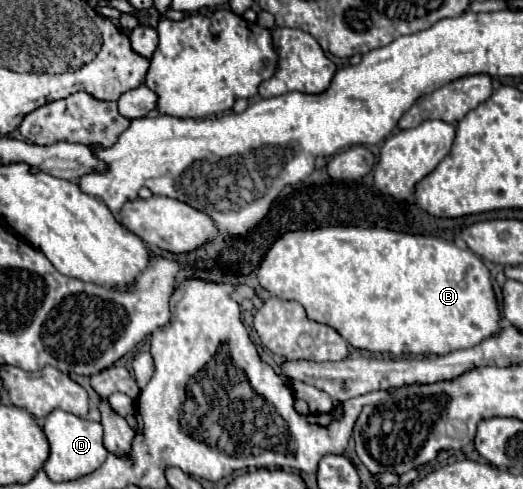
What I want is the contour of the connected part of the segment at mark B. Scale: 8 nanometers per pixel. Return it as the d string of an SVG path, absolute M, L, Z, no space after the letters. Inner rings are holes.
M328 226L324 230L300 230L296 234L284 234L284 238L278 238L272 244L272 250L268 250L264 262L258 270L260 284L272 294L282 300L296 300L306 308L308 318L332 326L348 344L360 350L368 350L372 354L392 354L394 358L400 358L404 354L420 356L420 354L448 354L460 348L472 348L480 344L484 338L490 338L492 334L500 332L500 310L496 292L492 288L492 278L484 262L472 254L472 250L462 250L454 242L434 236L414 236L404 232L394 232L386 228L362 228L362 226Z

